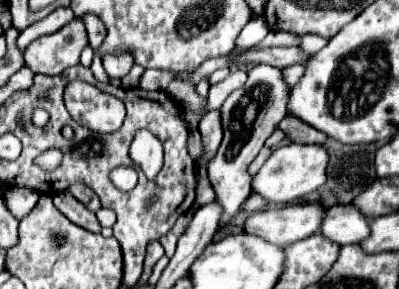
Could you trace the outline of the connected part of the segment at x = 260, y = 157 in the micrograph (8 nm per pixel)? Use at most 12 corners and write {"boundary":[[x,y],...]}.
{"boundary":[[263,146],[249,166],[249,174],[257,174],[265,160],[271,156],[271,148]]}

